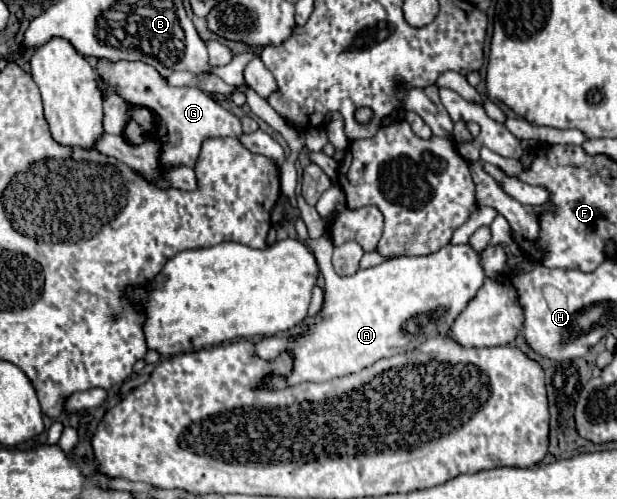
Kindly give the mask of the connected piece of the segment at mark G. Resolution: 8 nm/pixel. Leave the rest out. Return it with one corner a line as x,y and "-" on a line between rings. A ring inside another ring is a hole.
97,61
97,75
127,103
145,105
165,121
169,131
169,141
163,145
161,153
161,165
165,167
193,167
201,151
201,143
207,137
239,137
243,133
241,121
233,113
217,105
209,95
193,87
171,87
167,79
157,73
157,69
141,61

